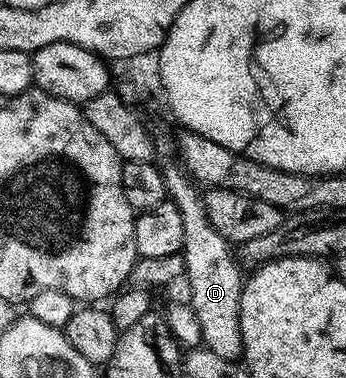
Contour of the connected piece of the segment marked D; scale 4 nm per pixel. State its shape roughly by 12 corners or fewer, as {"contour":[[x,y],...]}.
{"contour":[[178,164],[162,167],[184,227],[185,282],[204,349],[243,354],[243,278]]}

